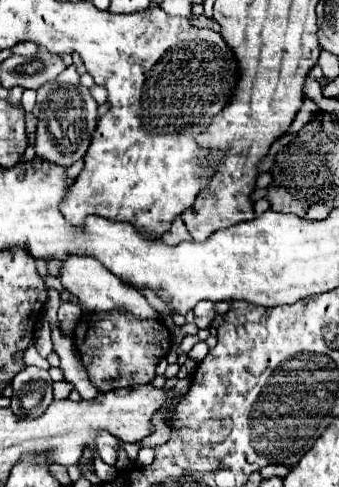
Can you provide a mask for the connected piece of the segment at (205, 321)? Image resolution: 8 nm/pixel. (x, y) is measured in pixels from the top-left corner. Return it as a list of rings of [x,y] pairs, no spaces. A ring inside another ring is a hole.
[[[203,300],[195,306],[195,324],[199,328],[209,328],[211,322],[215,320],[217,312],[215,312],[215,302],[209,302],[209,300]]]

